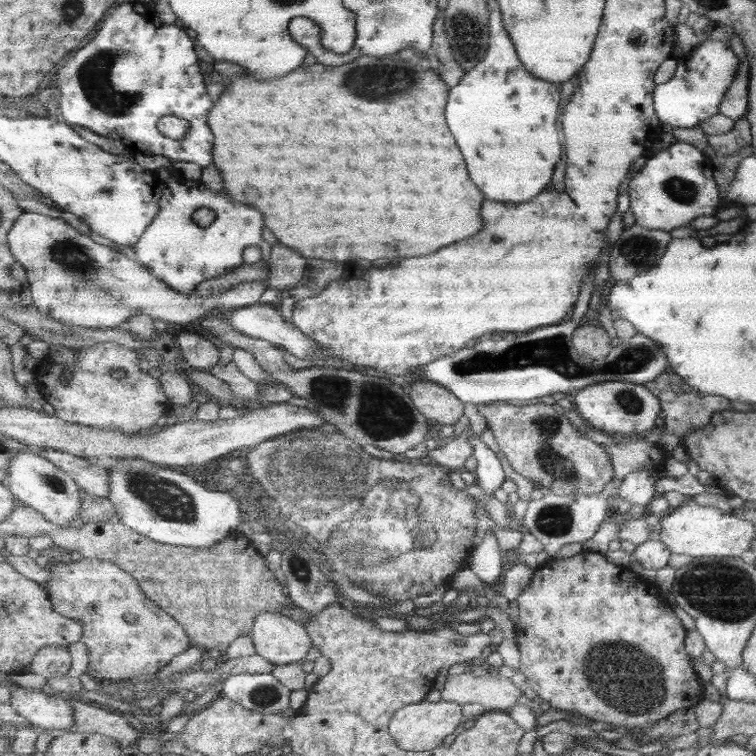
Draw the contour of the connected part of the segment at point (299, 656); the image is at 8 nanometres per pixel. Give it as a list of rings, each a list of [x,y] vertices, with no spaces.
[[[260,614],[251,634],[258,654],[276,665],[302,663],[315,645],[307,627],[284,614]]]

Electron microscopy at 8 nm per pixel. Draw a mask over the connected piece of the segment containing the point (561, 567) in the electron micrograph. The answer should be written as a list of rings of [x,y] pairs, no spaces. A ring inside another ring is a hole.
[[[582,550],[570,557],[550,559],[544,567],[534,569],[531,584],[516,599],[518,602],[518,626],[515,643],[520,652],[520,668],[518,672],[526,676],[529,688],[539,696],[539,701],[549,704],[551,711],[565,710],[574,714],[587,716],[588,719],[610,723],[611,725],[630,728],[644,728],[650,724],[667,718],[668,715],[680,708],[695,706],[703,698],[703,686],[691,665],[692,658],[685,648],[685,638],[688,630],[684,629],[680,619],[674,613],[660,589],[645,581],[640,575],[625,567],[610,563],[606,554]]]

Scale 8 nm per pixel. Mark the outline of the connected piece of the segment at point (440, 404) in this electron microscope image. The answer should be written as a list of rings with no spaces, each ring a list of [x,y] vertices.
[[[422,379],[411,381],[411,392],[416,406],[433,423],[458,424],[464,416],[464,401],[447,386]]]

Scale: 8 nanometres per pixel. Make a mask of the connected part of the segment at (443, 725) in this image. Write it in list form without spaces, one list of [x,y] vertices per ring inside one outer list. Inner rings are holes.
[[[442,699],[438,702],[422,701],[400,709],[391,720],[391,734],[400,746],[411,751],[431,751],[444,744],[444,740],[458,731],[466,721],[464,705]]]

